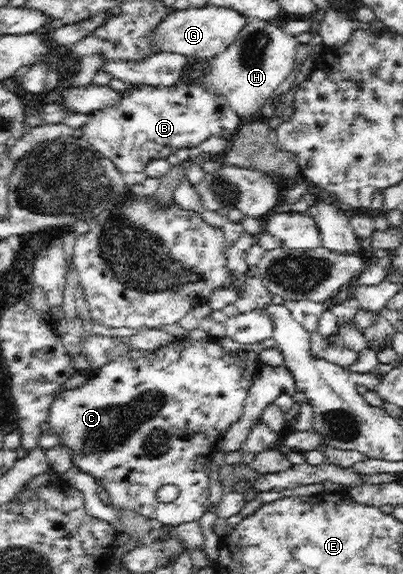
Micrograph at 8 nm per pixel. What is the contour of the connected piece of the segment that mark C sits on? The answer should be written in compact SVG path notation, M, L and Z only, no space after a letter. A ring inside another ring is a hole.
M211 336L202 339L174 340L155 350L130 350L112 356L109 363L94 371L84 383L74 389L58 393L49 407L46 419L47 431L60 437L60 441L72 452L75 467L92 474L100 481L110 495L114 507L139 509L152 521L160 520L172 526L198 521L208 513L214 513L217 507L210 501L207 473L180 473L182 465L192 461L186 457L180 459L178 449L168 447L168 437L182 437L182 431L200 431L208 429L212 435L224 433L240 422L244 417L252 383L264 365L284 365L284 353L278 347L266 349L261 342L240 343L226 336L214 339ZM164 485L176 485L179 495L170 503L163 503L158 498L158 489Z

